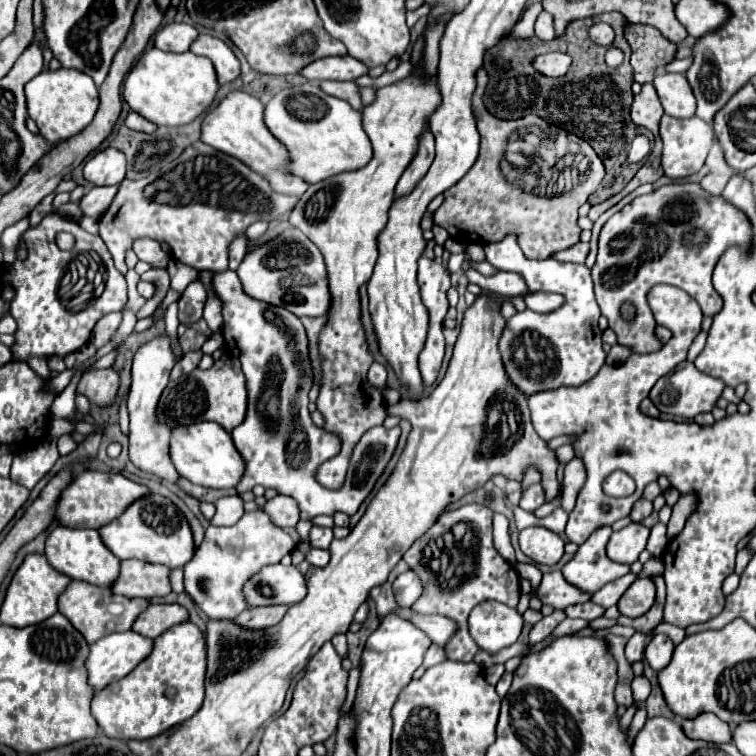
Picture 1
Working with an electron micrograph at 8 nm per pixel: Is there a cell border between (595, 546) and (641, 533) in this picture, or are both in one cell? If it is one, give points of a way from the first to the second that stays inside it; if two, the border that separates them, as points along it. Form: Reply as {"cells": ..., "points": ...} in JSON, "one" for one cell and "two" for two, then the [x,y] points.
{"cells":"two","points":[[612,532],[608,544],[606,545],[607,556],[613,562],[630,565]]}

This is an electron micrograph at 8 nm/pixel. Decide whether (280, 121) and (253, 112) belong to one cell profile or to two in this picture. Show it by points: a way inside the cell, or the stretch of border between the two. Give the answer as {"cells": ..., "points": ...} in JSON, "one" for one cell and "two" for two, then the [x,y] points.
{"cells":"two","points":[[265,105],[264,123],[271,131],[271,134],[276,139],[279,139],[280,143],[284,144],[284,147],[287,147],[291,160]]}

